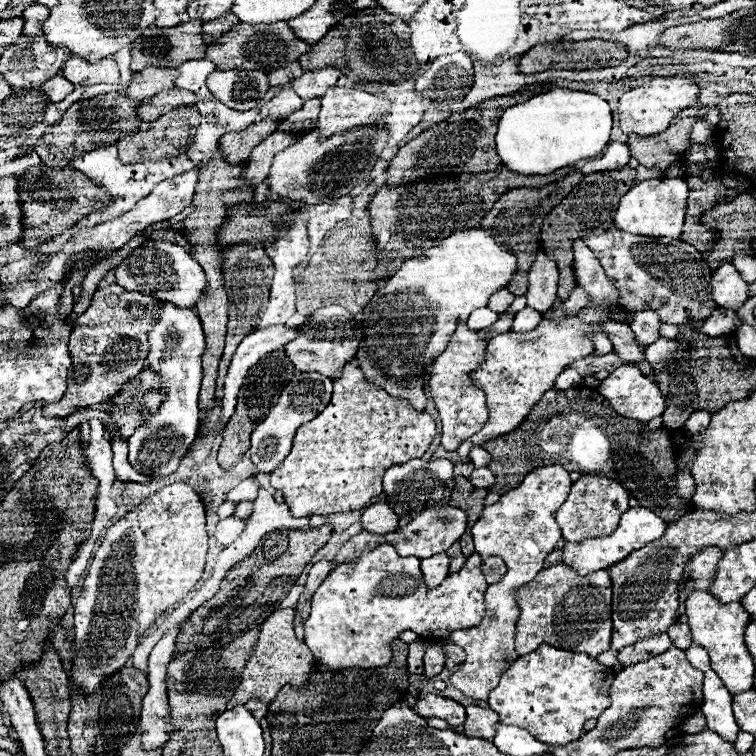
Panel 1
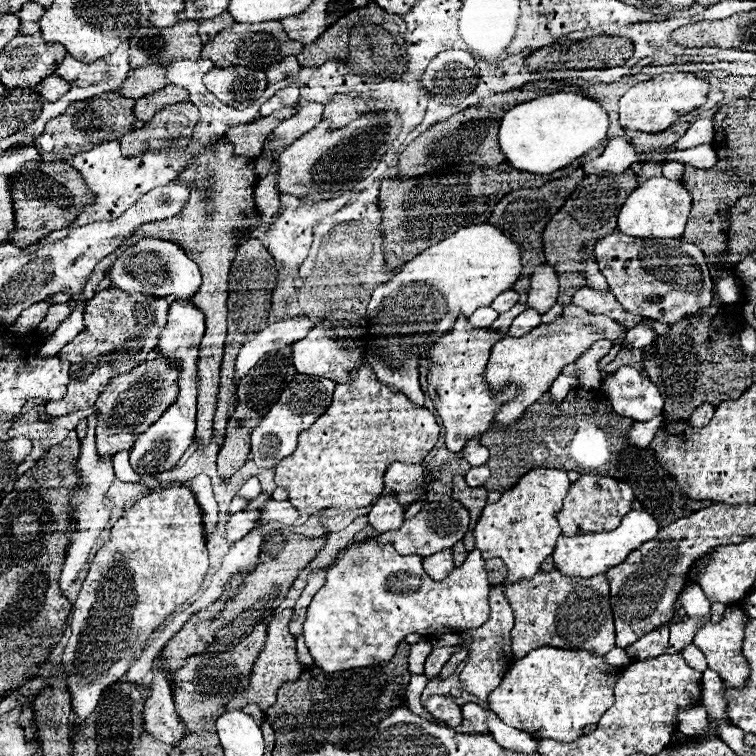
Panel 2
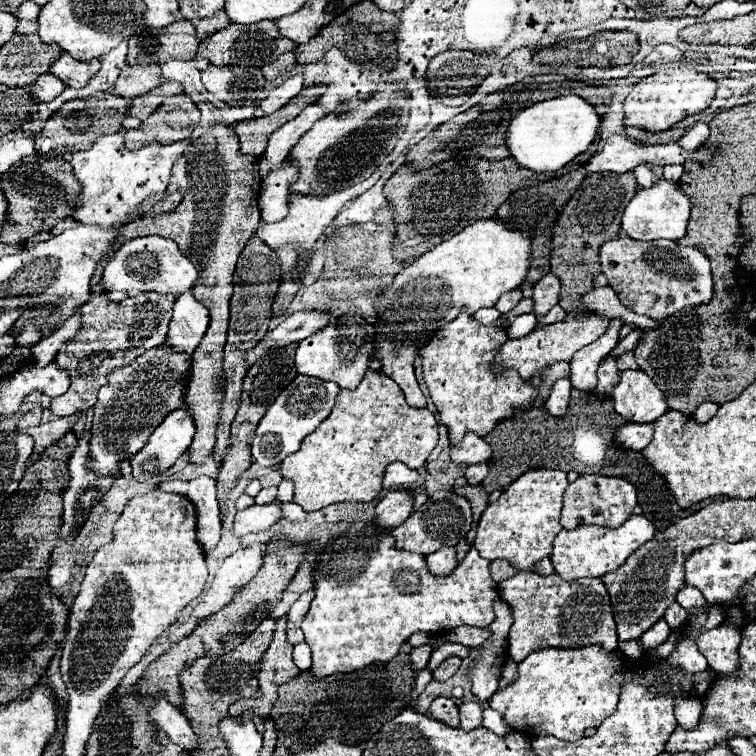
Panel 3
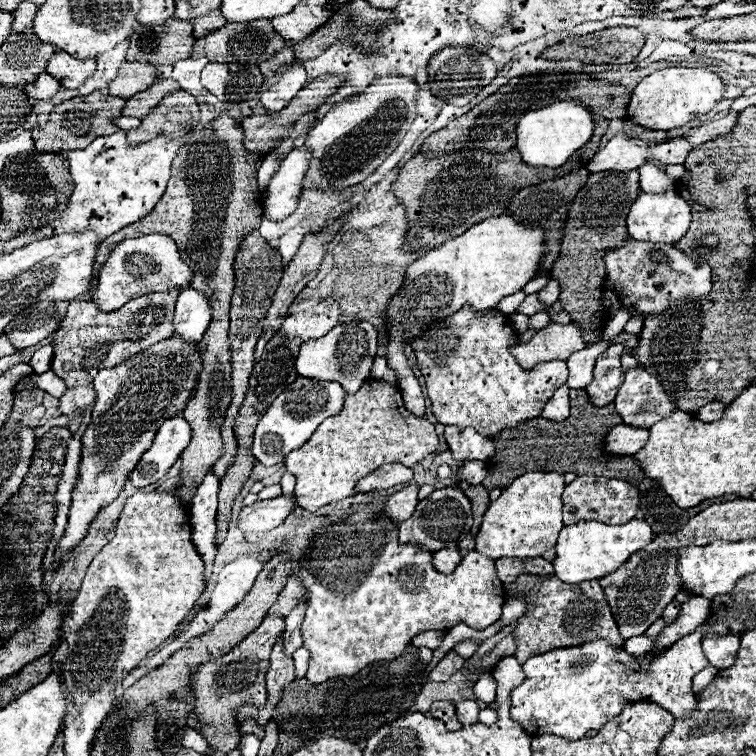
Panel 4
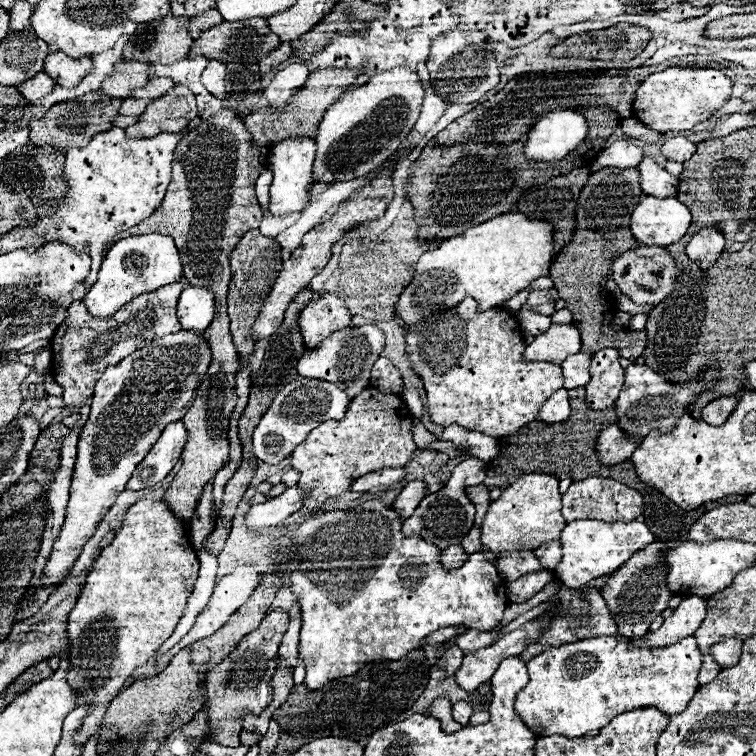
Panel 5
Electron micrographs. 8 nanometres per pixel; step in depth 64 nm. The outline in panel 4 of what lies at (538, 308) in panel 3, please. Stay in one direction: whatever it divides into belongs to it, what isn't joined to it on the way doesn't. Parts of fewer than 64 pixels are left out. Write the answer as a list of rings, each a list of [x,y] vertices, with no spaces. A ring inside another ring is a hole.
[[[550,280],[548,286],[538,292],[538,296],[540,296],[540,300],[542,300],[544,304],[552,306],[552,304],[558,300],[558,290],[560,290],[560,288],[558,288],[558,282],[556,282],[556,280]],[[538,312],[530,316],[528,328],[530,328],[530,330],[534,330],[534,332],[538,332],[538,330],[542,330],[542,328],[544,328],[544,326],[548,326],[548,324],[550,324],[549,312]]]

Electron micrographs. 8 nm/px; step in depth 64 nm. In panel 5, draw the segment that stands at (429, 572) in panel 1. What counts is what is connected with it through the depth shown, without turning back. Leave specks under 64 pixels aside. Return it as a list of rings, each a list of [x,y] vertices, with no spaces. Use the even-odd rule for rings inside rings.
[[[460,544],[448,546],[448,548],[442,552],[442,566],[444,566],[446,570],[460,568],[466,560],[468,560],[468,554],[464,552],[464,548],[462,548]]]

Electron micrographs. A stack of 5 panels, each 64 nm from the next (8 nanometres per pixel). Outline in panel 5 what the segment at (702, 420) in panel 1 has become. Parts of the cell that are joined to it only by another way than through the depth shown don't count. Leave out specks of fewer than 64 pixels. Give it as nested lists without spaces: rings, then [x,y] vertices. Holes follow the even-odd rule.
[[[724,396],[718,400],[712,400],[704,410],[702,410],[702,420],[712,424],[712,426],[720,426],[728,420],[728,416],[736,410],[740,402],[740,396]]]

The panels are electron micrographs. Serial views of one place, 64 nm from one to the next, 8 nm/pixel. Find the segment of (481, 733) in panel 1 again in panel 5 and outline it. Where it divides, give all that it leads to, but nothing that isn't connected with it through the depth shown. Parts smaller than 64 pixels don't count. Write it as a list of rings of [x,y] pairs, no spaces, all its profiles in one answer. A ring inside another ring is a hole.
[[[460,700],[460,702],[452,704],[454,720],[456,720],[456,722],[460,722],[460,724],[466,724],[466,722],[470,720],[472,712],[474,712],[474,708],[472,708],[472,704],[468,704],[468,702],[462,702],[462,700]]]

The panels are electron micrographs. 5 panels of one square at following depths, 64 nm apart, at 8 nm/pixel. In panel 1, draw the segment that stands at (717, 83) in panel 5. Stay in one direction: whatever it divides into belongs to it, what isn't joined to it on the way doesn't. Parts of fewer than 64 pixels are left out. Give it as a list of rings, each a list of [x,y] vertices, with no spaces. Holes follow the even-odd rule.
[[[656,76],[640,88],[632,88],[618,100],[618,114],[620,114],[620,128],[624,134],[642,134],[654,136],[656,132],[664,132],[668,124],[686,108],[698,104],[700,86],[682,76]]]

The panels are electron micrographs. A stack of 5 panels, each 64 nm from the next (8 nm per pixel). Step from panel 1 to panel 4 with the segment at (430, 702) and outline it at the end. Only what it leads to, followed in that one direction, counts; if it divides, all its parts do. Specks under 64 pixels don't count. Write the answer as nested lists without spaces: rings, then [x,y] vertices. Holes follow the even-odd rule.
[[[436,700],[436,702],[432,702],[430,714],[432,714],[434,718],[442,720],[450,732],[456,732],[456,730],[462,728],[462,724],[456,720],[454,702],[450,702],[450,700]]]

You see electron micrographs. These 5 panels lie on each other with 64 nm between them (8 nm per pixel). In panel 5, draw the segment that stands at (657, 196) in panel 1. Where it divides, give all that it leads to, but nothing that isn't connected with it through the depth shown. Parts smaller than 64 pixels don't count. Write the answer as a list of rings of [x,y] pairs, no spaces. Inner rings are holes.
[[[644,194],[632,212],[632,234],[646,246],[670,246],[690,226],[690,212],[678,198],[654,198]]]

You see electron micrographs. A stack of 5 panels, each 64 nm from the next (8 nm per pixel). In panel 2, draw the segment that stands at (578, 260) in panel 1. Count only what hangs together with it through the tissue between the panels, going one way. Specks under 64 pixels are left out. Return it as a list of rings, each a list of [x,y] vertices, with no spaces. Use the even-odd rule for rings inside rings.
[[[584,260],[584,278],[586,278],[586,284],[588,284],[588,288],[592,288],[592,290],[608,290],[608,284],[606,284],[606,280],[604,280],[604,276],[602,276],[602,272],[598,270],[598,264],[596,264],[596,260]]]

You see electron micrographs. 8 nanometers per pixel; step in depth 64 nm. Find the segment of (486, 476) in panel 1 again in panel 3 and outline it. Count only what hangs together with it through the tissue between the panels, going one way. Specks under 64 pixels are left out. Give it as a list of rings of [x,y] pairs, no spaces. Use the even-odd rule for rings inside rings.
[[[474,464],[474,466],[468,466],[464,470],[464,478],[468,480],[468,484],[482,484],[486,474],[488,474],[488,466],[486,464]]]

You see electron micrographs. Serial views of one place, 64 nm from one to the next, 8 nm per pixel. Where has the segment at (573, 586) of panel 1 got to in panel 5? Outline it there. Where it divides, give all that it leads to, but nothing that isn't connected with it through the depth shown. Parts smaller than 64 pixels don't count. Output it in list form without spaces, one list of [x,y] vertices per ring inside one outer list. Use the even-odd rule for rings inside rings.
[[[560,586],[558,590],[558,602],[556,606],[560,606],[560,614],[556,614],[552,618],[550,628],[542,634],[542,638],[536,644],[526,646],[526,650],[520,654],[522,660],[530,660],[532,656],[538,656],[542,652],[542,648],[552,648],[558,644],[568,644],[568,642],[576,642],[576,640],[584,640],[584,638],[592,638],[592,636],[614,636],[620,642],[628,642],[628,638],[622,636],[614,624],[614,620],[610,618],[610,612],[606,608],[604,598],[600,596],[600,592],[590,590],[586,594],[580,594],[578,590],[570,590],[566,586]]]

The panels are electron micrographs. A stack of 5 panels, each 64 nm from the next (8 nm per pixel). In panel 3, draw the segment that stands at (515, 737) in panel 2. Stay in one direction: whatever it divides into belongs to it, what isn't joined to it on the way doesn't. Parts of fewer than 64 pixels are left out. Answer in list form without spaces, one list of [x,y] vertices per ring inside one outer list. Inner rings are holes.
[[[486,708],[486,710],[482,712],[482,724],[484,724],[484,728],[496,732],[498,736],[506,734],[506,728],[502,726],[502,716],[500,716],[496,710],[492,710],[492,708]]]

